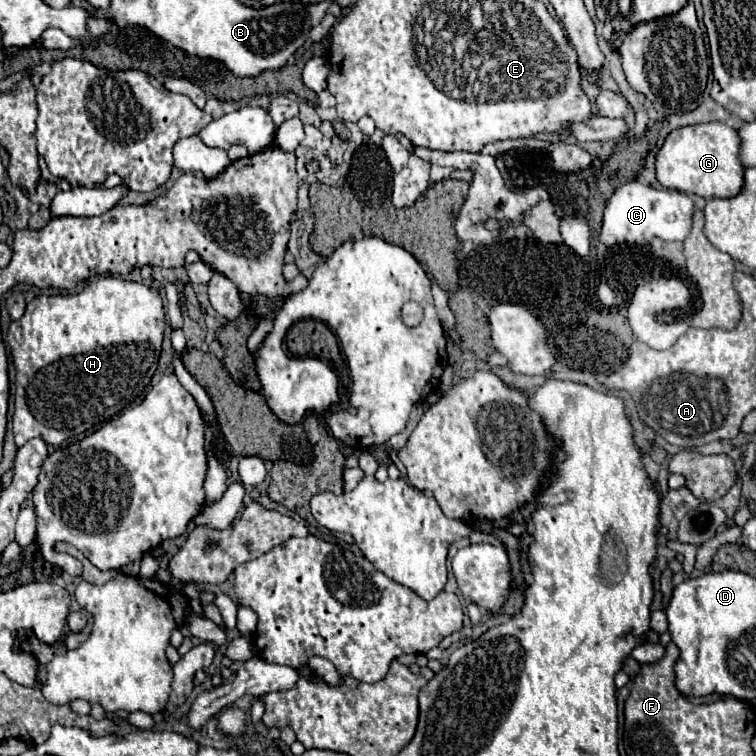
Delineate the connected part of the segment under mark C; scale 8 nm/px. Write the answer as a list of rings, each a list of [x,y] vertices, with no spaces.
[[[639,180],[619,186],[607,200],[603,214],[603,228],[599,240],[603,244],[617,242],[651,242],[655,236],[667,242],[685,240],[693,222],[693,200],[677,190],[657,190],[643,186]]]

